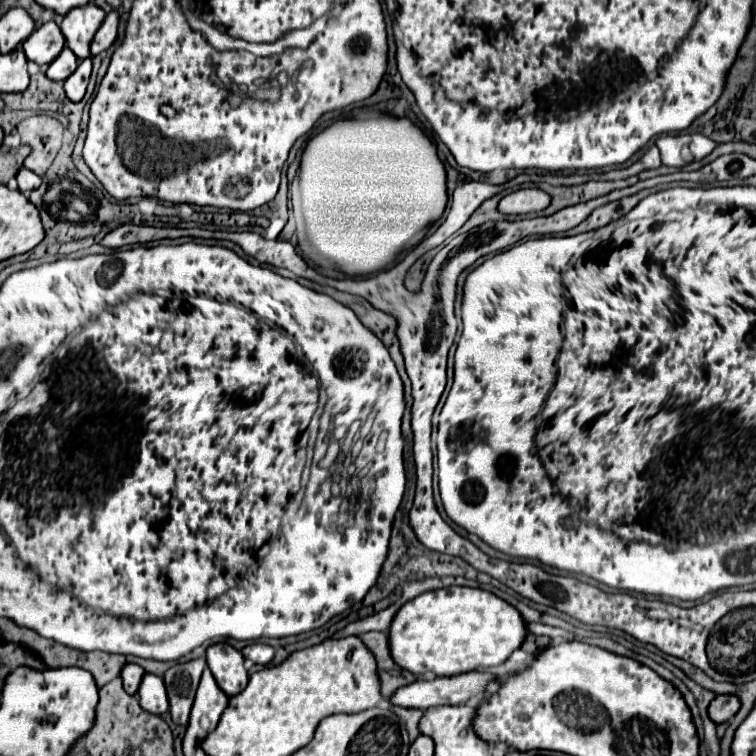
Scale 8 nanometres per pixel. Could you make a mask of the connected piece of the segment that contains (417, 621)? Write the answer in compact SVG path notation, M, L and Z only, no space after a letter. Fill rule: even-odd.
M450 586L432 590L406 602L390 626L390 652L396 664L412 674L434 672L436 676L456 676L476 668L504 664L528 636L526 620L520 612L480 588Z

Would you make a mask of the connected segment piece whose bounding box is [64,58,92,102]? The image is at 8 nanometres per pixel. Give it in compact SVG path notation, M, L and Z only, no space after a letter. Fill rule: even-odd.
M86 58L78 68L76 72L64 82L64 90L66 90L66 96L72 100L72 102L80 102L86 94L86 86L88 86L88 80L90 80L90 70L92 70L92 60Z

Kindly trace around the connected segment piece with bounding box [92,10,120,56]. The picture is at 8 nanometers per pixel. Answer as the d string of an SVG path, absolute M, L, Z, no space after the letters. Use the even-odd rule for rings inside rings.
M112 10L106 16L102 28L96 32L96 36L92 40L92 56L100 54L100 52L106 52L116 42L116 38L118 38L118 24L120 24L120 14L116 10Z

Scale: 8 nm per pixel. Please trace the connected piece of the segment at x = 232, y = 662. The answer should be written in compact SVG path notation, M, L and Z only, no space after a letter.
M218 642L218 644L208 646L206 662L224 694L236 696L248 684L244 656L230 644Z

